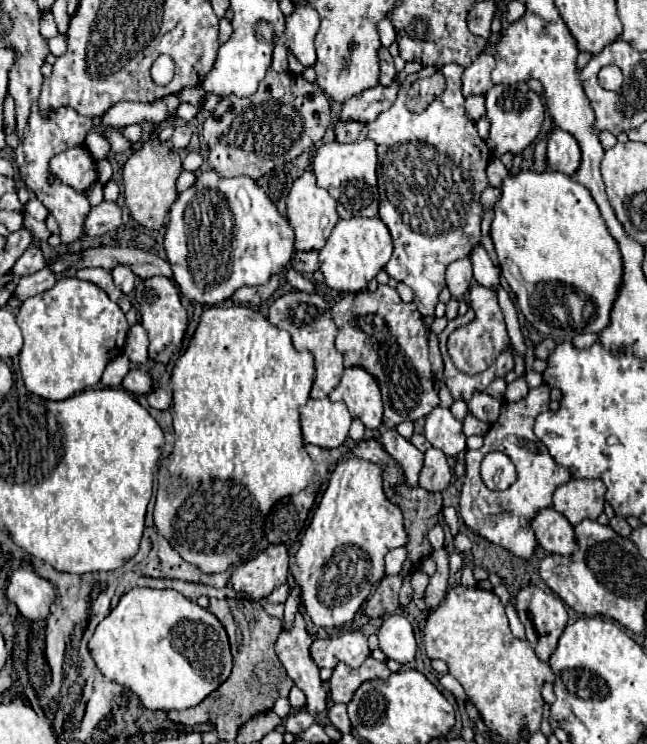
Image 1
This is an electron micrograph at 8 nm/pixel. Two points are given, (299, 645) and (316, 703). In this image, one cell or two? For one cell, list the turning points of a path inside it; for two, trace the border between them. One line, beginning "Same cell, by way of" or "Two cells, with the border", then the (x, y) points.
Same cell, by way of (304, 674)

